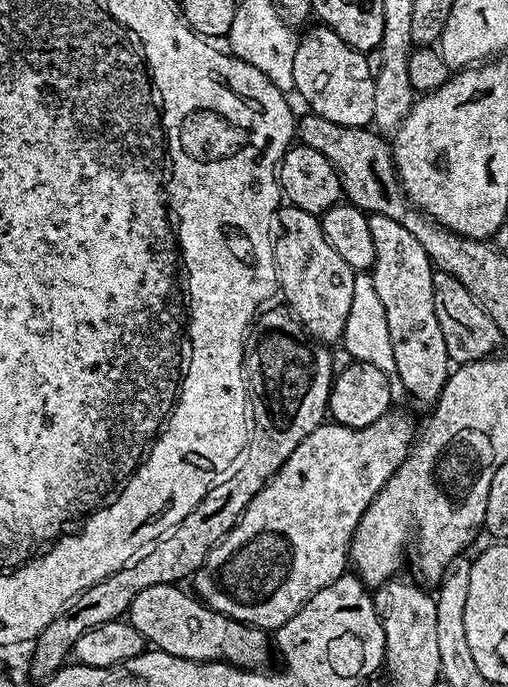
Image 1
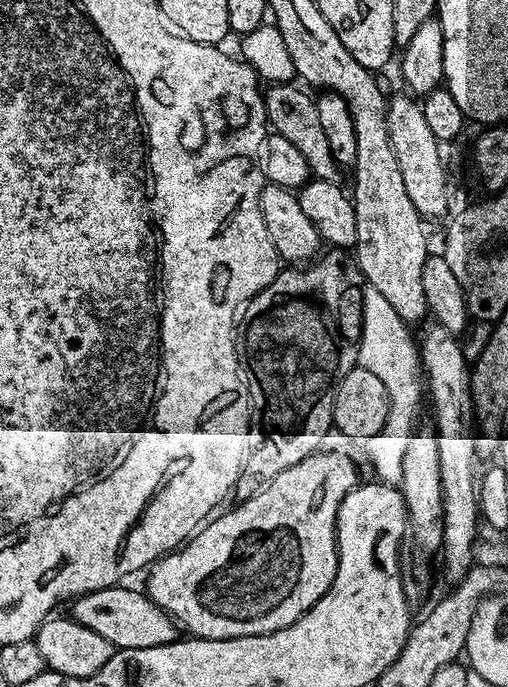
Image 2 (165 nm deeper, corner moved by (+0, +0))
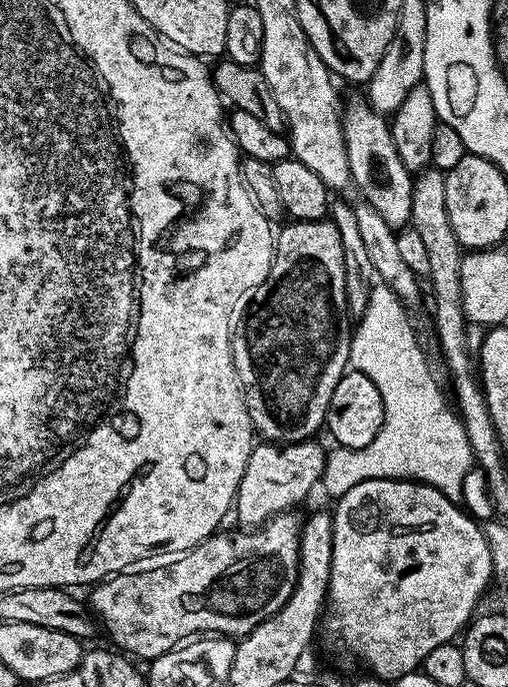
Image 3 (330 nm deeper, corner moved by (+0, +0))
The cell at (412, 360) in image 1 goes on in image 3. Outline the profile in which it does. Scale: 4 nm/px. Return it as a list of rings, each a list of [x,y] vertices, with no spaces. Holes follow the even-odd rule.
[[[366,102],[352,104],[343,109],[344,137],[346,156],[350,158],[352,184],[361,192],[363,203],[373,210],[392,229],[400,230],[412,218],[412,181],[413,175],[402,166],[398,150],[394,150],[392,125],[381,113],[373,110]]]

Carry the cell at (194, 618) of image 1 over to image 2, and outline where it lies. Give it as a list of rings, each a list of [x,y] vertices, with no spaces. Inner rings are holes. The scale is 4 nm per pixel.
[[[124,587],[103,588],[97,592],[88,592],[85,596],[75,597],[70,604],[71,619],[94,630],[94,634],[102,634],[102,638],[106,638],[106,642],[110,642],[116,650],[142,650],[146,646],[162,646],[174,642],[178,638],[176,621],[143,591],[135,592],[132,588]]]

